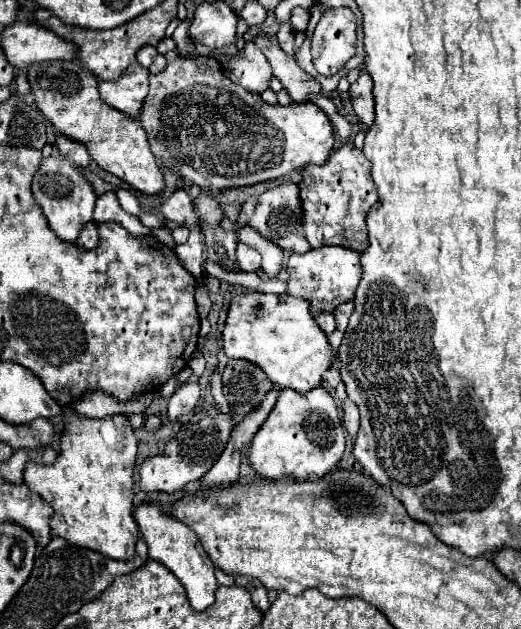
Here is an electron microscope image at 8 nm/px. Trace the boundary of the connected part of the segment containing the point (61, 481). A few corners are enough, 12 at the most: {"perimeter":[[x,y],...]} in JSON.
{"perimeter":[[64,406],[52,466],[24,482],[50,530],[134,558],[136,436]]}

